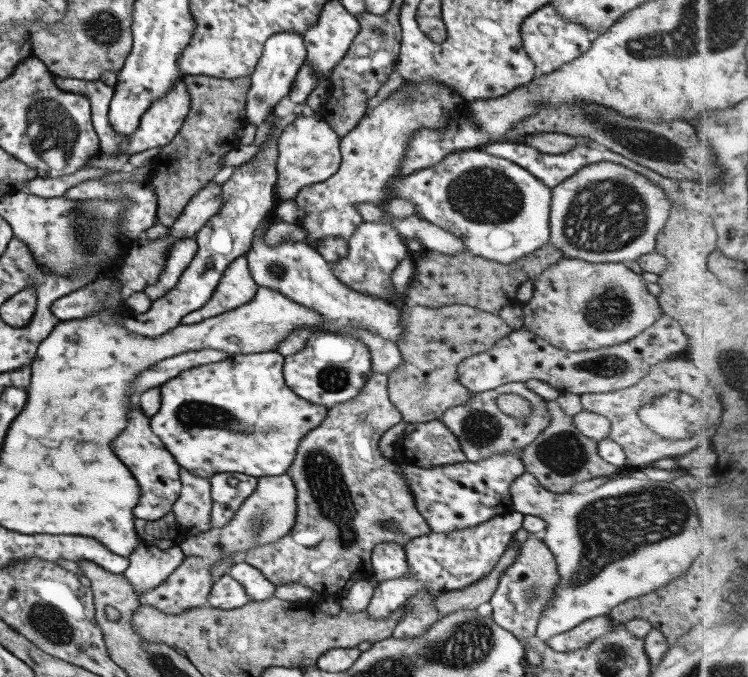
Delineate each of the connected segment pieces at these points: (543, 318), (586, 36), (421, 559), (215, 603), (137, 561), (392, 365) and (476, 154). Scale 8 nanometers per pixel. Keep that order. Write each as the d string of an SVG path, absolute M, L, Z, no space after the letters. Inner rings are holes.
M564 258L540 273L532 283L534 284L532 298L520 304L524 320L522 329L543 338L556 348L570 352L604 349L607 346L631 341L654 325L663 315L657 298L646 289L648 283L641 275L630 270L628 263L625 262L590 263Z
M551 4L540 7L540 10L536 10L523 22L521 39L524 51L534 62L539 74L558 70L563 64L572 62L587 52L592 44L592 34L589 30L581 24L561 18Z
M512 511L507 515L491 518L478 526L448 533L433 531L422 537L416 537L403 546L409 564L409 574L402 579L378 582L373 597L365 610L372 618L380 620L405 604L416 593L430 591L445 593L460 590L485 577L507 551L514 541L515 533L522 528L525 515Z
M228 572L223 574L217 582L213 582L208 599L208 606L222 610L240 608L251 601L251 596Z
M140 542L130 554L129 567L123 575L140 596L145 590L162 584L184 557L185 554L179 545L162 550L150 543Z
M356 329L346 335L352 335L361 340L366 346L369 346L371 352L371 360L373 362L373 372L386 374L390 376L401 364L403 364L403 356L395 342L386 340L376 333L364 331L364 329Z
M466 149L463 151L456 151L447 154L437 165L417 170L412 174L392 179L387 186L389 186L389 192L391 192L392 198L406 198L413 203L418 217L451 232L454 236L460 238L461 242L464 243L466 250L472 255L482 256L488 261L493 263L501 263L508 265L518 259L522 259L522 256L526 256L536 250L542 248L545 244L549 243L550 240L550 223L549 223L549 212L551 203L551 188L543 184L542 181L538 180L533 174L530 174L525 168L506 160L494 156L493 154L487 153L484 150L477 149Z

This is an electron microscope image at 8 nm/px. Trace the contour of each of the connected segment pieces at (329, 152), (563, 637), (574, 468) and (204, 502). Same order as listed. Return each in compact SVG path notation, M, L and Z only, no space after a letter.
M317 112L298 115L284 128L277 141L277 181L274 190L277 204L273 210L277 222L300 224L307 216L307 212L295 201L297 192L305 186L324 182L336 174L341 165L340 141L340 136Z
M607 615L591 618L562 634L556 634L546 642L556 652L570 652L584 648L613 629Z
M548 401L549 423L544 430L521 450L526 473L533 474L538 482L550 492L562 494L578 482L599 476L612 476L622 472L617 466L606 462L597 449L597 442L584 436L574 425L573 417L564 414L556 401Z
M181 467L181 495L174 503L173 512L177 524L189 530L190 535L198 535L210 529L212 522L211 484L207 478L192 474Z

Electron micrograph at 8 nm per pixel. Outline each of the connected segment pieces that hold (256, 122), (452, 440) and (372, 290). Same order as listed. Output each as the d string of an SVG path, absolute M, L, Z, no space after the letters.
M280 32L266 39L263 54L250 76L251 85L245 104L247 122L257 127L271 116L274 106L289 94L291 84L295 81L300 67L305 64L306 58L307 51L302 34Z
M441 419L409 423L402 433L400 451L406 452L407 462L420 468L466 462L457 436Z
M362 221L347 240L349 250L346 258L334 262L334 276L338 281L358 293L378 299L397 300L394 296L392 273L394 269L406 259L410 253L404 243L404 238L389 222L366 222Z

